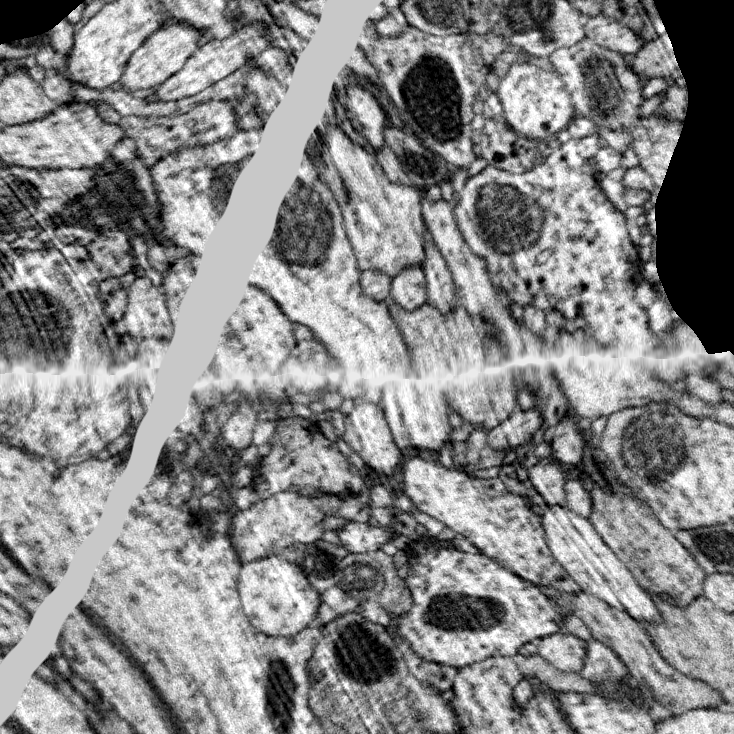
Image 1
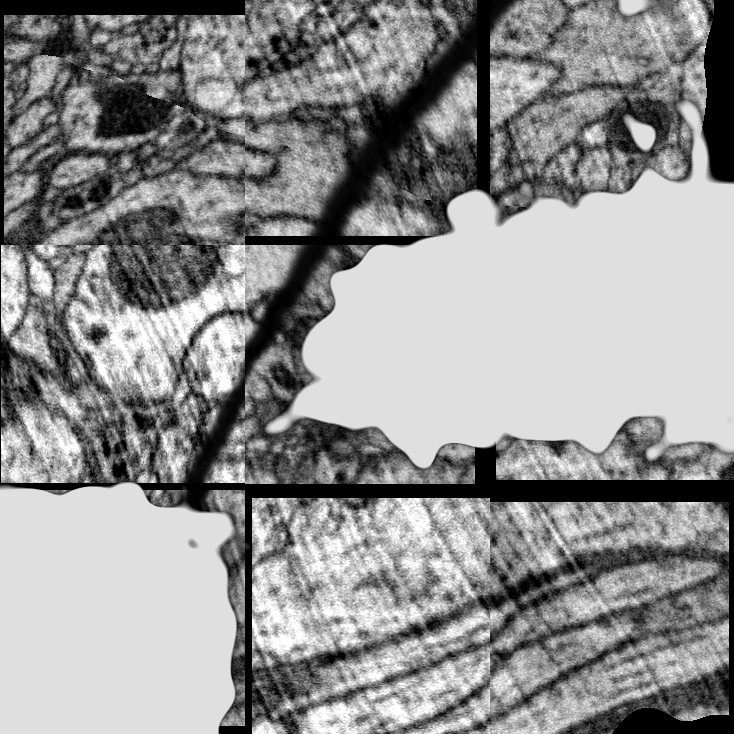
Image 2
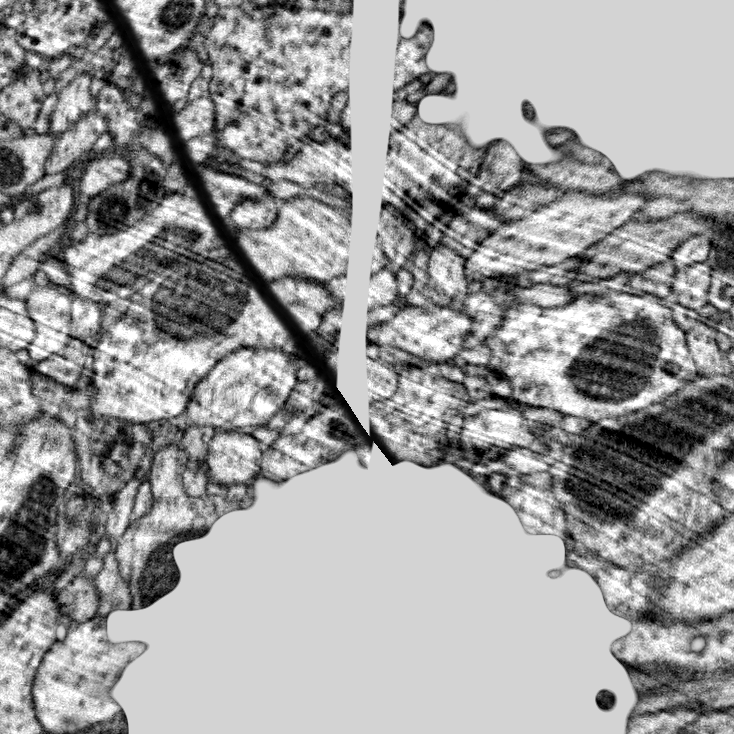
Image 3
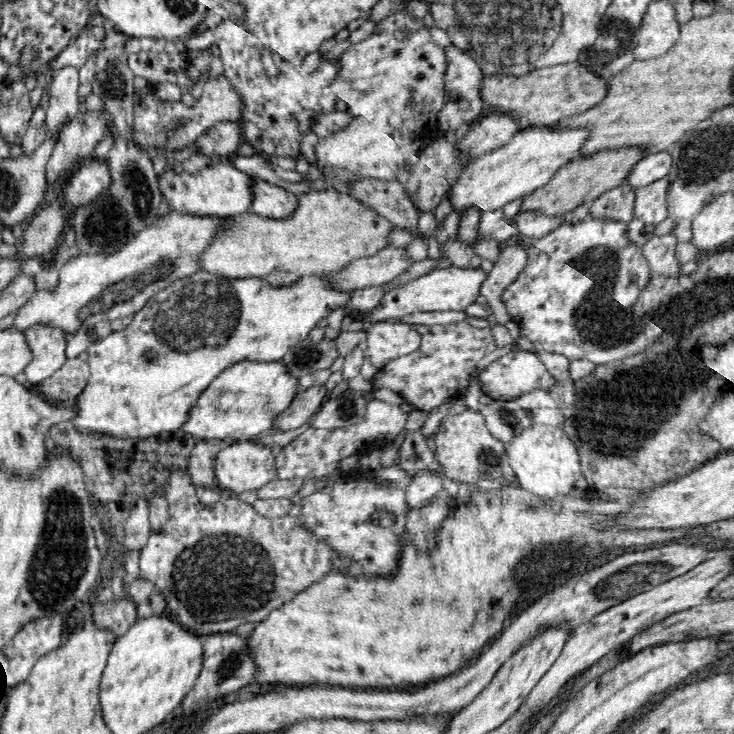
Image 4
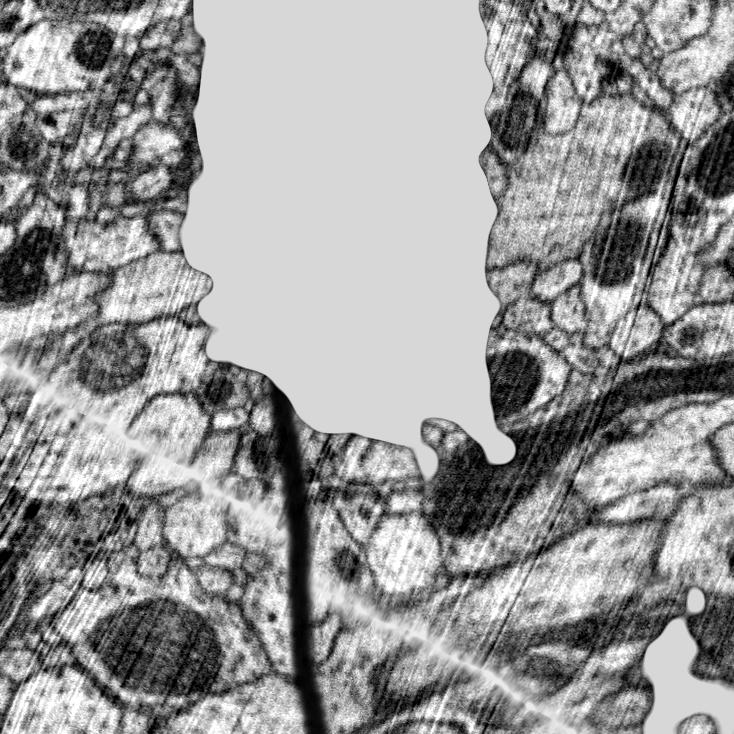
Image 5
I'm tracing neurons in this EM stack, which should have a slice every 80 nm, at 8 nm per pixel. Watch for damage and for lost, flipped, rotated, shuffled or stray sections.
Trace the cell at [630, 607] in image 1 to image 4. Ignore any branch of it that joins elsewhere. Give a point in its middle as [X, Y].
[532, 159]

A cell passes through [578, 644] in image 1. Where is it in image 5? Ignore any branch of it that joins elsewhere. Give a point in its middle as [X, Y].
[568, 311]

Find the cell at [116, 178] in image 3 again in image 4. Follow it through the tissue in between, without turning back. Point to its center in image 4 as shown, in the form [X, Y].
[92, 179]

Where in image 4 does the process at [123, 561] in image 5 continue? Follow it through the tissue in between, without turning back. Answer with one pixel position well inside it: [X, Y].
[224, 562]

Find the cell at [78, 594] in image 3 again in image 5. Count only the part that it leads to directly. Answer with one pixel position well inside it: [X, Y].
[19, 664]

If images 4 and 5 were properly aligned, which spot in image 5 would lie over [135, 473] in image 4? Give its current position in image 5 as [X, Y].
[82, 528]

